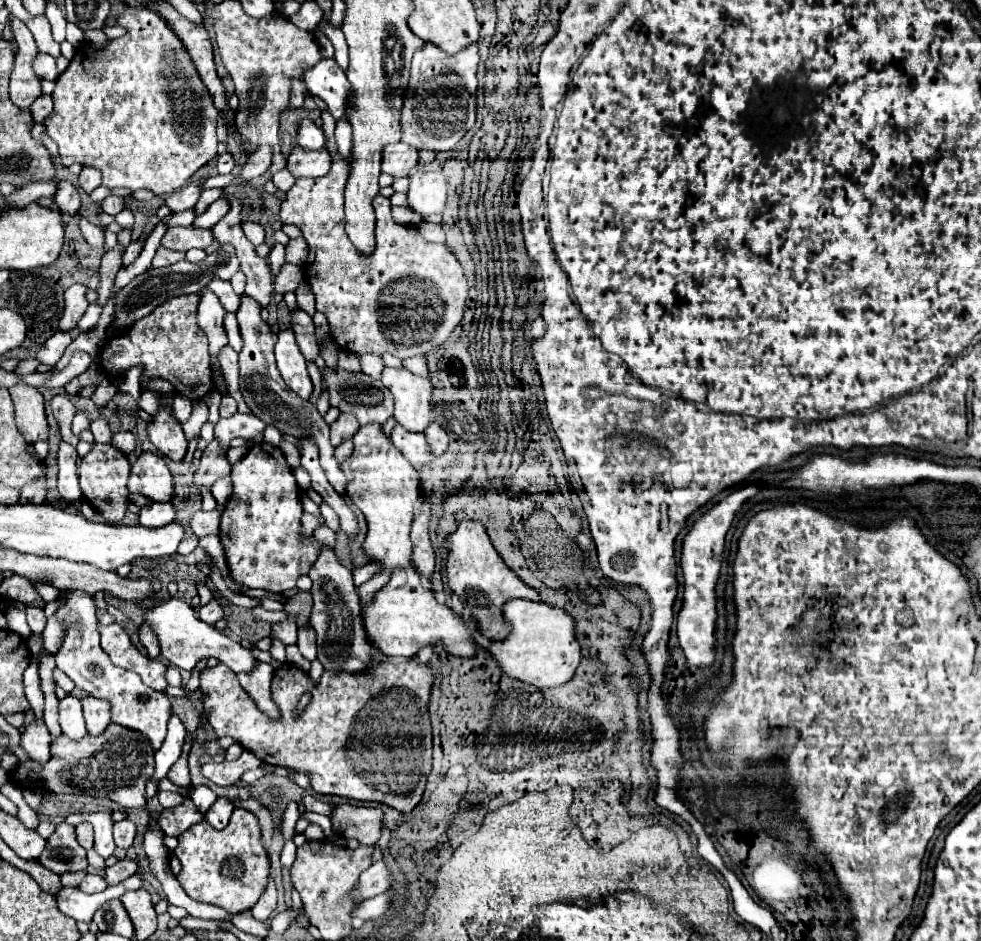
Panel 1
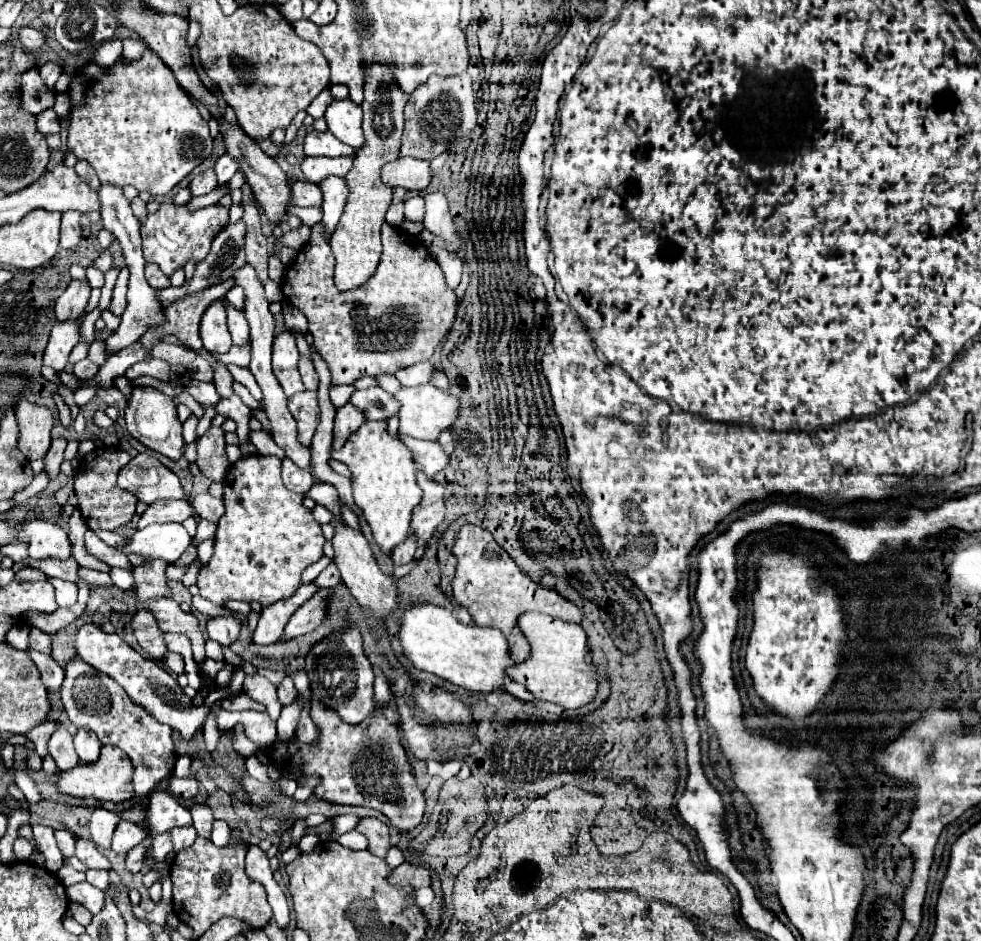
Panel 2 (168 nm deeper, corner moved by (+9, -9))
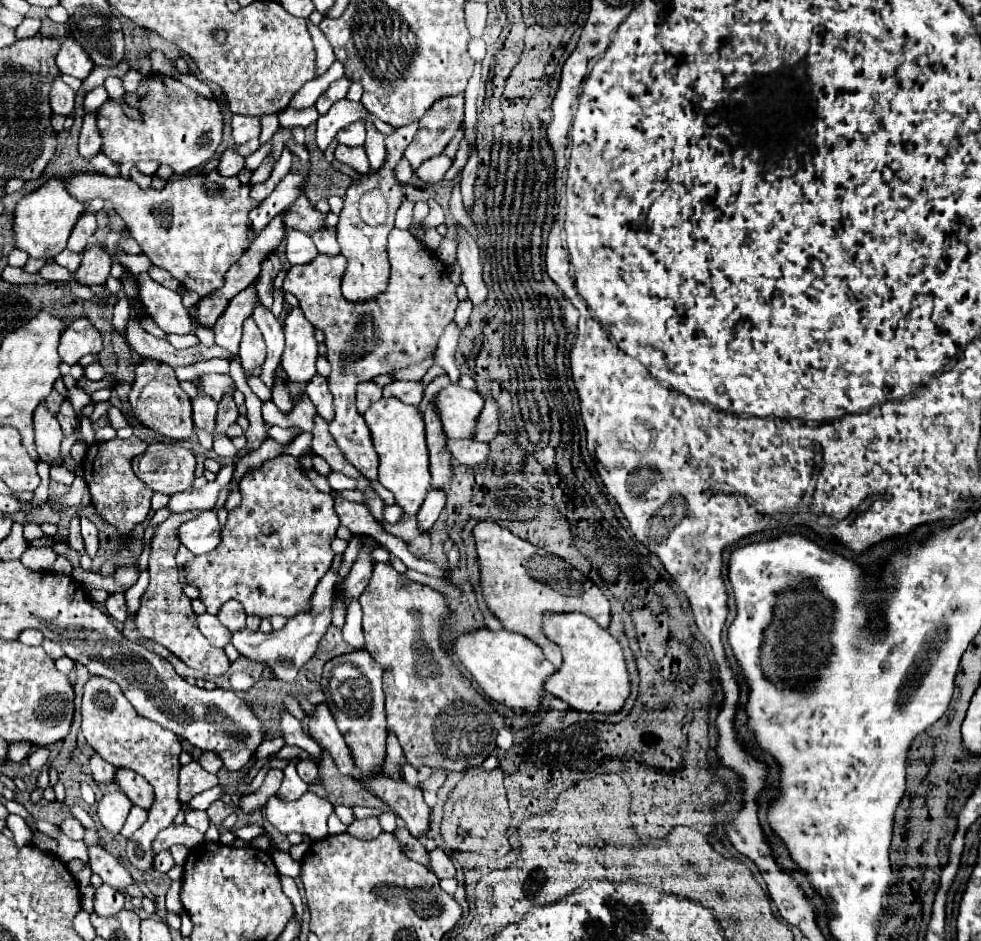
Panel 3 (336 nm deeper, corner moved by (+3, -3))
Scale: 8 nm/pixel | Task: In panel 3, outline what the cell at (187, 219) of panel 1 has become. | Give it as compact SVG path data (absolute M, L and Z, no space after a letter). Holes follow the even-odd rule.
M271 141L269 143L265 143L265 145L261 145L255 153L251 153L247 159L245 159L245 169L249 169L249 171L255 171L261 163L263 163L263 159L267 157L267 153L271 151Z

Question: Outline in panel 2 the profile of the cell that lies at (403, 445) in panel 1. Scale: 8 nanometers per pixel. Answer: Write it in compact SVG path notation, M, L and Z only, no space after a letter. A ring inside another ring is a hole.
M401 437L401 439L403 443L407 443L407 447L411 447L417 467L423 467L427 475L433 477L435 473L445 469L445 465L449 463L451 455L445 453L437 441L421 441L421 439L411 439L411 437Z

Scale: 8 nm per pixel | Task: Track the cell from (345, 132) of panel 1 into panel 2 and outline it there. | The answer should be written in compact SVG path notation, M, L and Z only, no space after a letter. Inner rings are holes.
M327 177L319 183L319 189L323 193L323 233L327 235L327 241L331 241L331 235L335 233L335 227L339 223L339 217L345 207L347 199L347 185L341 177Z

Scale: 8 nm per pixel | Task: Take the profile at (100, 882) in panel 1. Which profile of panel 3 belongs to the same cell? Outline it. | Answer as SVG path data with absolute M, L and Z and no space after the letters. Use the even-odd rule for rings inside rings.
M101 885L95 889L95 913L103 917L111 917L123 909L123 893L113 889L111 885Z

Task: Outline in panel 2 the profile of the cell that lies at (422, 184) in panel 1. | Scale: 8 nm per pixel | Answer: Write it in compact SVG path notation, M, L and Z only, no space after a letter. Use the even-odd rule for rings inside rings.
M429 193L425 195L427 201L427 213L425 213L425 229L435 233L447 243L447 249L451 253L457 253L461 247L461 237L457 233L455 221L449 215L447 199L443 193Z

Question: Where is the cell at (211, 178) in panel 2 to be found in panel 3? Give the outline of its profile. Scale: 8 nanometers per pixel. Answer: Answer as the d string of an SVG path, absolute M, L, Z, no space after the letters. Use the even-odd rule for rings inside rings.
M225 149L223 157L219 159L217 171L223 173L223 177L235 177L243 169L243 157L239 157L233 149Z

